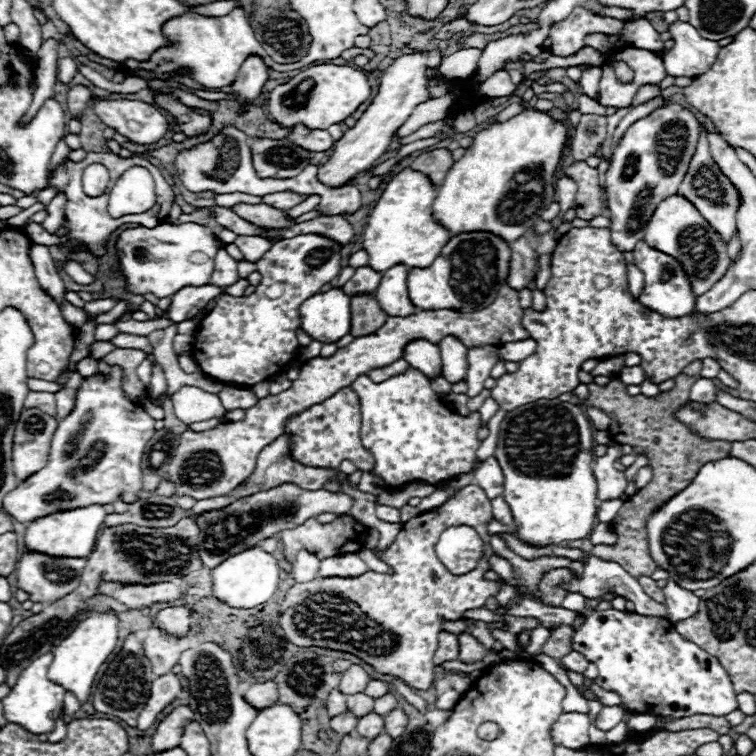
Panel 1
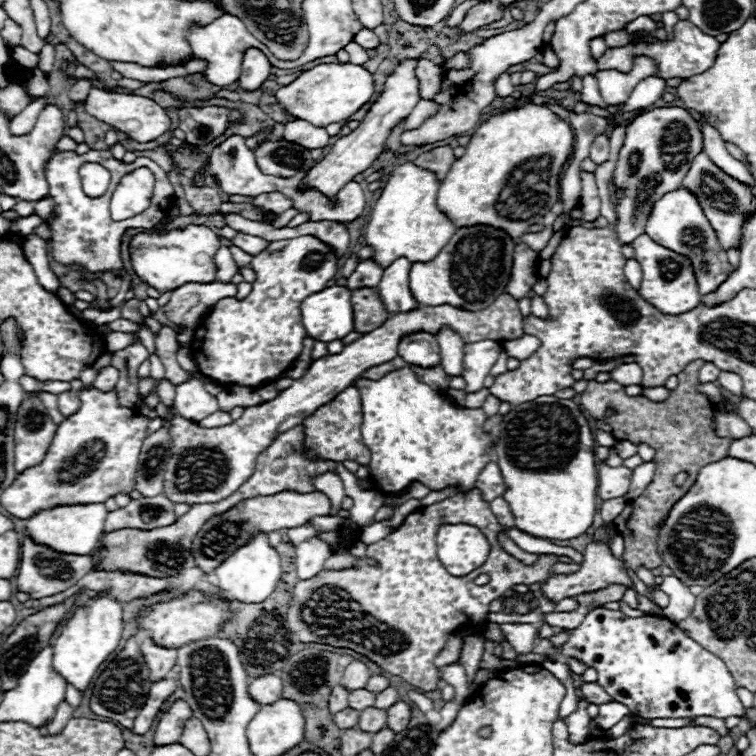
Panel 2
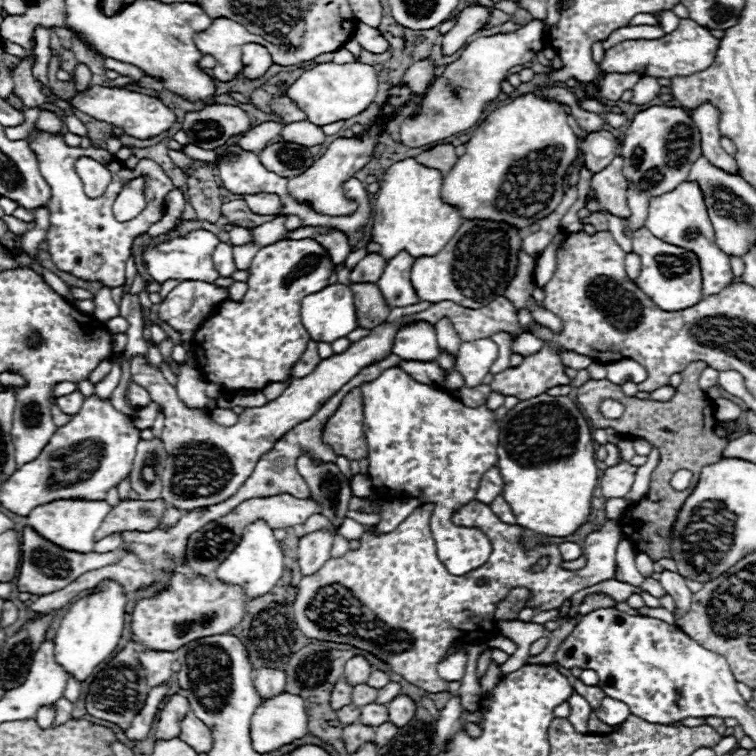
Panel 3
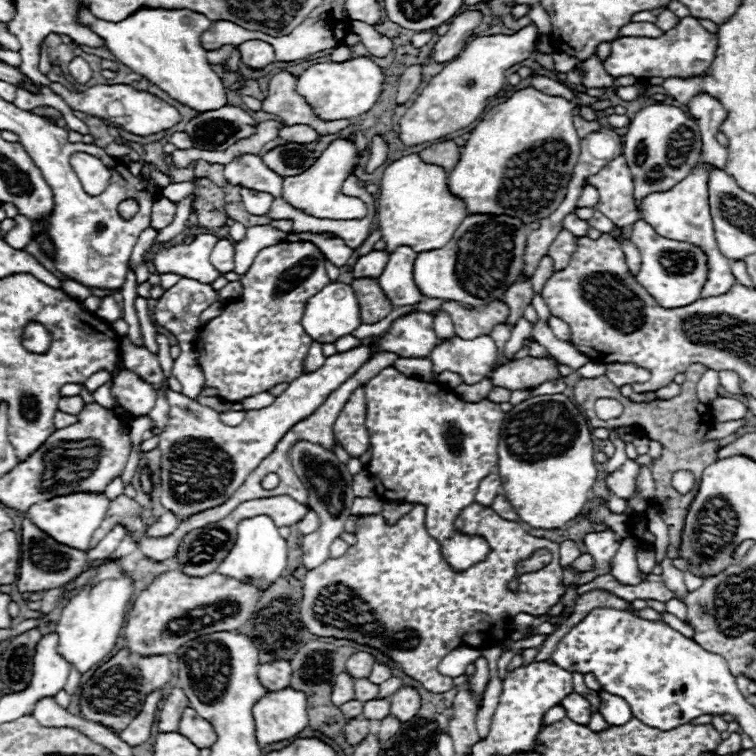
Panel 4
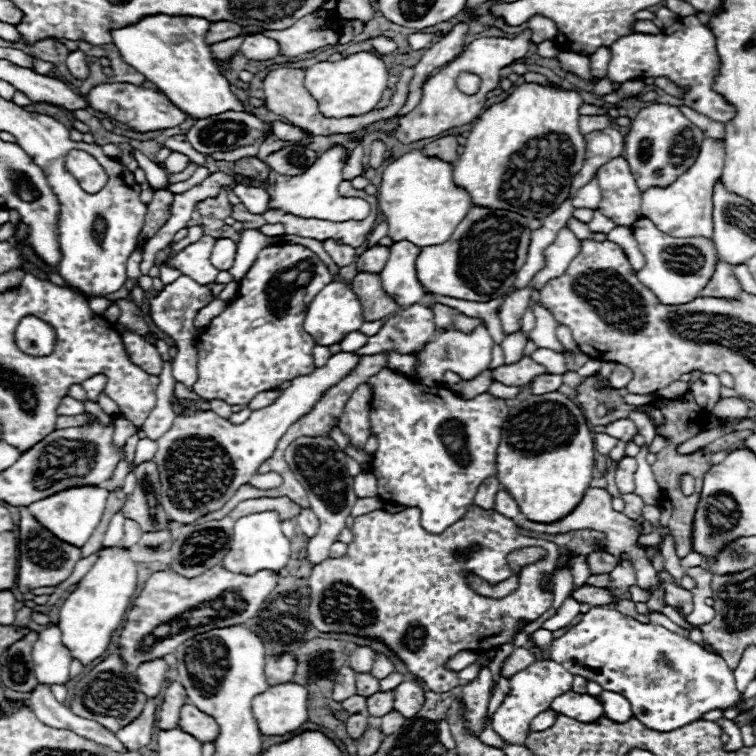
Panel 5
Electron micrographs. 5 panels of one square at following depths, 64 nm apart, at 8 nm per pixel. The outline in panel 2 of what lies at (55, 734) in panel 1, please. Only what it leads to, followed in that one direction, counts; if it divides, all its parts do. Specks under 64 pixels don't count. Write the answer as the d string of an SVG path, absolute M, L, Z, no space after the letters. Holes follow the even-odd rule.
M60 702L52 724L48 724L48 734L58 734L66 726L66 722L72 718L72 712L74 712L74 708L68 702Z

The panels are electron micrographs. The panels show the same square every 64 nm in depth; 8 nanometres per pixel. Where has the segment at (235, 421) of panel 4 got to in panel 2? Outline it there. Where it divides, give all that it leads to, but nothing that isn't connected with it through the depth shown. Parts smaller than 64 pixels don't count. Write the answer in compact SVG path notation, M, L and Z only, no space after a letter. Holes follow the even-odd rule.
M216 412L216 414L210 414L208 418L204 418L202 422L200 422L202 426L206 426L206 428L214 428L214 426L226 426L226 424L232 424L232 418L230 418L230 414L228 412Z

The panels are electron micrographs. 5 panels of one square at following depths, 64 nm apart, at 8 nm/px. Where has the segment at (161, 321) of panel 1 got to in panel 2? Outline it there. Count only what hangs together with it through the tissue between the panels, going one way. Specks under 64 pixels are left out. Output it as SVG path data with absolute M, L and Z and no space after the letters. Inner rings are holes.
M118 318L118 320L114 320L114 322L110 322L110 324L106 324L112 332L138 332L142 326L138 326L138 324L134 324L134 322L130 322L130 320L126 320L126 318Z

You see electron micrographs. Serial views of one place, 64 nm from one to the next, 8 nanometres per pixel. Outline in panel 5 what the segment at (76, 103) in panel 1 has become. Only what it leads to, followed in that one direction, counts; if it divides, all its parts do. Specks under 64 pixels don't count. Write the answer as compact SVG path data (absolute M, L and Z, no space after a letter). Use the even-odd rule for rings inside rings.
M78 48L78 50L72 50L70 54L68 54L68 58L66 58L66 66L68 66L68 70L76 76L76 78L80 78L80 80L84 80L86 76L88 76L88 64L86 64L86 54Z

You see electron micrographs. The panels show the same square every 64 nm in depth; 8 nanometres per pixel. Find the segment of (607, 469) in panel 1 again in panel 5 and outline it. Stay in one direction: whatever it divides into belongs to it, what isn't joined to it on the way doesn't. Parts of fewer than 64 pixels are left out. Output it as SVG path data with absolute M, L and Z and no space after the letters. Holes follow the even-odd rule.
M630 456L622 458L616 470L616 484L622 494L634 492L634 472L636 472L636 460Z

